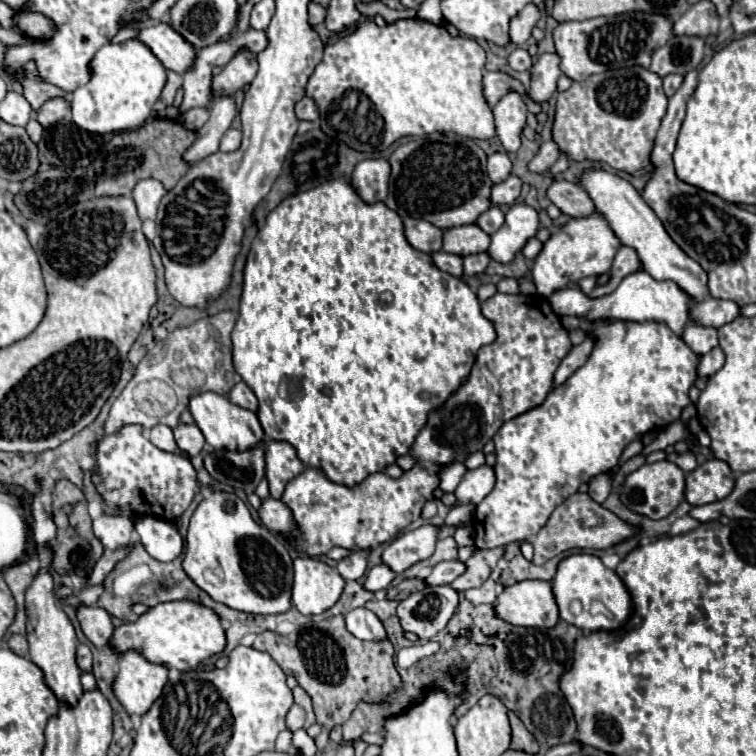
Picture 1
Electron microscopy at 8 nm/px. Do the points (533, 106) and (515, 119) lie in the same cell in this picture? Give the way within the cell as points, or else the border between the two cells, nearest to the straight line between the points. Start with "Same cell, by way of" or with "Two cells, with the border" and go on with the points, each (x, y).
Two cells, with the border (492, 108), (505, 95), (515, 92), (524, 99), (529, 114)

